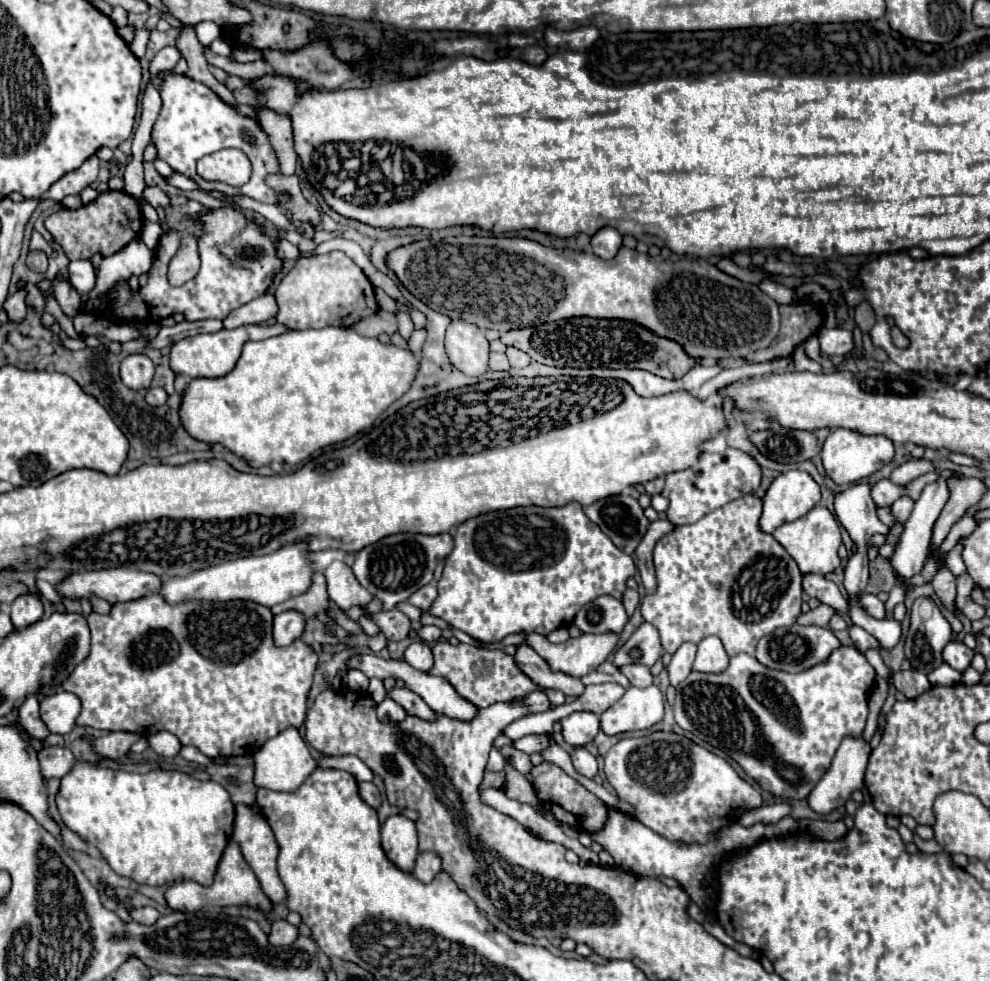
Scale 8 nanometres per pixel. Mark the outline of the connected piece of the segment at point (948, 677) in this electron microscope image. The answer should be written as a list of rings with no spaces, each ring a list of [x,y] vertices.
[[[943,663],[941,667],[937,667],[935,671],[929,673],[929,681],[933,685],[957,685],[961,681],[961,673],[955,671],[953,667],[949,667],[947,663]]]

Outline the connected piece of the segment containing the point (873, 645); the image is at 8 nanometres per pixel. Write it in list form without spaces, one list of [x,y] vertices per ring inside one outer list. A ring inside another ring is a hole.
[[[851,625],[851,641],[853,641],[853,645],[861,651],[861,653],[865,653],[867,649],[881,649],[879,647],[879,641],[871,635],[871,633],[867,633],[865,629],[861,629],[861,627],[855,627],[855,625]]]

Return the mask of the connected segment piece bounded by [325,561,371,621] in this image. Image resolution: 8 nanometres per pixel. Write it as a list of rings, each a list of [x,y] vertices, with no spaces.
[[[333,561],[327,571],[327,593],[329,599],[345,611],[345,615],[353,621],[361,617],[361,607],[371,601],[371,593],[357,581],[351,567],[347,567],[343,561]]]

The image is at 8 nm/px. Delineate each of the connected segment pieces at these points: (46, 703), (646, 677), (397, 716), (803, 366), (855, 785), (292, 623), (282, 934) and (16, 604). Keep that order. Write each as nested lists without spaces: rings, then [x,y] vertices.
[[[63,689],[51,697],[41,699],[41,719],[51,733],[65,735],[75,727],[75,719],[81,711],[81,701]]]
[[[627,665],[627,667],[619,667],[619,671],[631,681],[631,685],[635,687],[649,687],[653,683],[651,671],[645,665]]]
[[[385,697],[385,701],[377,705],[377,715],[379,715],[379,721],[383,723],[401,723],[407,717],[405,709],[397,705],[391,697]]]
[[[803,343],[793,353],[793,365],[795,365],[797,371],[811,371],[811,373],[819,373],[821,371],[821,365],[817,361],[813,361],[813,359],[807,357]]]
[[[845,737],[843,743],[839,745],[839,751],[833,759],[831,769],[825,773],[825,777],[817,783],[817,787],[811,791],[809,795],[809,807],[819,813],[819,815],[827,815],[831,811],[835,811],[837,807],[845,805],[845,801],[849,799],[849,795],[855,789],[863,789],[863,775],[867,769],[867,759],[869,759],[871,747],[863,741],[863,739],[853,739],[853,737]]]
[[[285,611],[273,619],[273,643],[287,647],[305,631],[305,619],[299,611]]]
[[[277,919],[273,921],[271,925],[271,933],[269,933],[269,943],[273,947],[279,947],[279,945],[289,945],[297,939],[297,927],[289,925],[287,921],[283,919]]]
[[[35,595],[17,597],[11,603],[11,621],[15,629],[29,627],[31,623],[37,623],[39,619],[43,619],[43,603]]]

